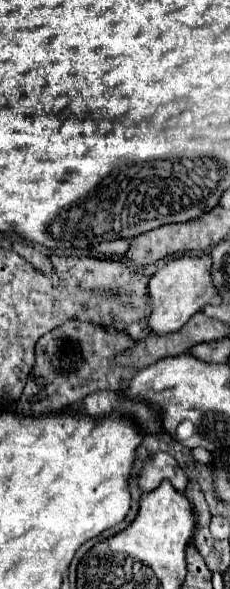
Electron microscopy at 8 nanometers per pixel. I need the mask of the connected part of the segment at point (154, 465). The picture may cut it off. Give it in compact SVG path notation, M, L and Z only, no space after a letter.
M156 453L152 459L148 459L148 463L142 469L140 475L140 489L144 493L154 491L164 479L170 479L170 483L178 489L184 491L184 471L180 469L180 465L176 463L176 459L170 453Z

